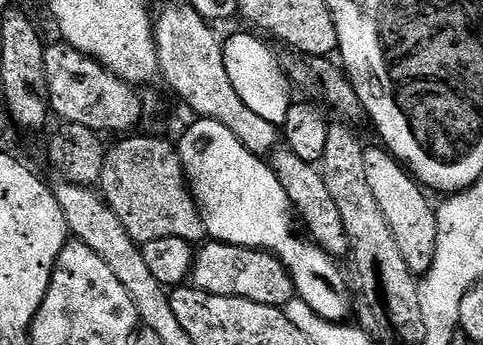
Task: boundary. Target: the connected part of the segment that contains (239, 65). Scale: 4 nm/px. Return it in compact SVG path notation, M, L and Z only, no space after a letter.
M252 32L235 33L228 41L222 42L223 67L232 91L241 99L253 115L261 115L265 123L281 127L286 124L287 112L293 104L293 93L289 88L287 76L277 57L273 57L269 50L258 41L260 38Z

